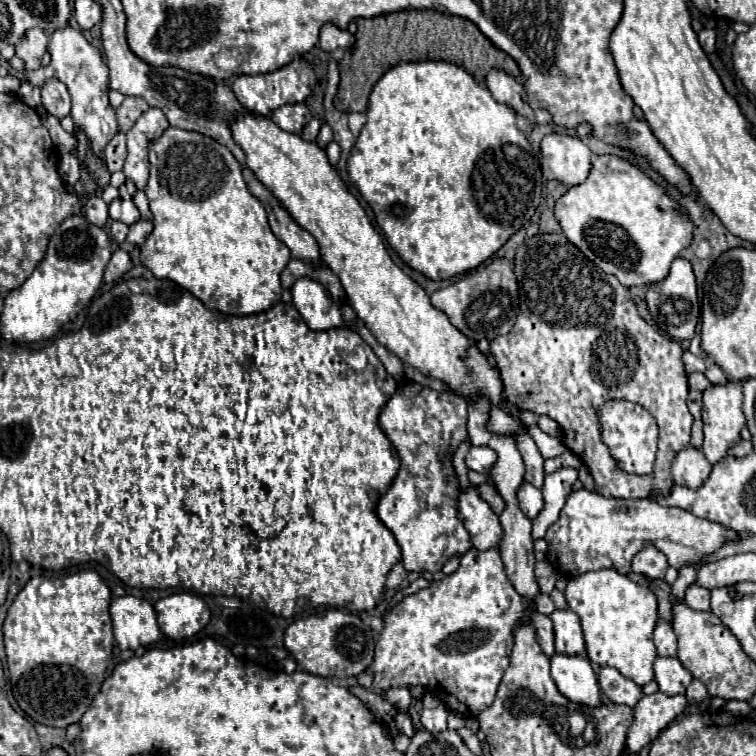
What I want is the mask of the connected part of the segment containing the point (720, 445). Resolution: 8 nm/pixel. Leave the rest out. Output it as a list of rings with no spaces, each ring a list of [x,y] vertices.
[[[728,381],[726,385],[710,385],[704,389],[702,397],[702,421],[704,421],[704,445],[702,451],[710,463],[720,461],[728,447],[740,441],[740,429],[744,427],[742,415],[742,387],[736,381]]]

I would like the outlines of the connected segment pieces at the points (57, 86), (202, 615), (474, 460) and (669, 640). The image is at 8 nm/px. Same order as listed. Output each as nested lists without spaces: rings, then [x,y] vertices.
[[[50,79],[40,91],[42,91],[42,103],[50,115],[58,119],[70,115],[70,95],[64,83],[60,83],[58,79]]]
[[[174,593],[156,605],[158,627],[170,639],[186,639],[202,631],[210,621],[210,609],[194,593]]]
[[[470,447],[466,455],[468,469],[480,474],[488,473],[494,461],[496,461],[496,453],[490,447]]]
[[[658,619],[656,629],[654,629],[654,643],[658,649],[658,655],[676,655],[676,635],[672,625],[666,619]]]

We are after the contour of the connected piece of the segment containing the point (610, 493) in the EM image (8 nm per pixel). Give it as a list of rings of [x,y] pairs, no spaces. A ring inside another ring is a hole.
[[[540,233],[540,235],[534,235],[530,239],[526,239],[524,245],[518,247],[518,253],[516,253],[516,265],[514,265],[514,271],[516,271],[516,277],[518,277],[518,283],[520,283],[520,311],[518,311],[518,317],[516,317],[516,323],[512,327],[510,333],[506,335],[500,335],[496,339],[492,339],[490,343],[490,353],[494,355],[496,363],[498,363],[498,369],[500,369],[500,375],[502,375],[502,381],[504,381],[504,391],[506,391],[506,399],[508,403],[512,403],[516,409],[520,411],[532,411],[536,415],[548,415],[552,421],[556,421],[562,429],[562,443],[588,467],[590,475],[594,477],[596,481],[596,489],[600,495],[604,497],[620,497],[620,499],[642,499],[642,497],[648,497],[652,493],[652,489],[658,489],[658,491],[666,491],[670,485],[672,485],[672,475],[670,475],[670,463],[674,459],[674,455],[684,449],[688,443],[690,443],[690,427],[692,427],[692,415],[686,407],[686,397],[688,397],[688,379],[686,379],[686,371],[684,371],[684,363],[682,363],[682,347],[678,341],[670,341],[666,335],[662,335],[658,329],[654,329],[652,325],[648,325],[634,301],[630,299],[630,293],[624,285],[618,283],[618,279],[614,275],[608,275],[604,273],[598,265],[594,265],[590,259],[586,259],[568,239],[564,233]],[[604,337],[604,355],[600,353],[602,347],[596,347],[596,343],[600,343],[600,339]],[[608,399],[626,399],[626,401],[634,401],[634,403],[640,403],[642,407],[646,407],[652,417],[656,419],[658,427],[660,427],[660,437],[658,437],[658,461],[654,463],[654,471],[650,475],[644,475],[644,477],[638,477],[638,475],[626,475],[622,473],[614,459],[610,457],[608,453],[608,447],[600,441],[600,429],[598,429],[598,421],[596,421],[596,411],[598,407],[608,401]]]

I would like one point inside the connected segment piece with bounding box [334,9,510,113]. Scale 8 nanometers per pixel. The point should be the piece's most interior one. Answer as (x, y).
(384, 41)

